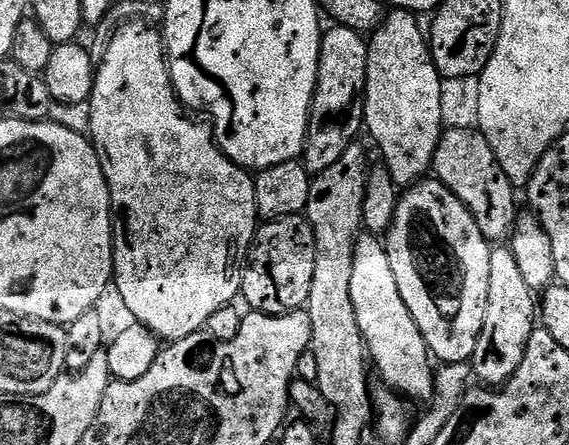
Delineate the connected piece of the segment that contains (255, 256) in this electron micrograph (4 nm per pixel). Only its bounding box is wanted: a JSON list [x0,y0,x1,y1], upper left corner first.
[240,215,315,313]

